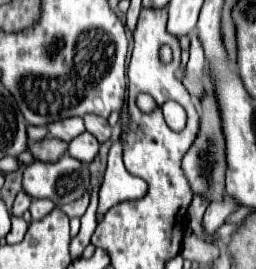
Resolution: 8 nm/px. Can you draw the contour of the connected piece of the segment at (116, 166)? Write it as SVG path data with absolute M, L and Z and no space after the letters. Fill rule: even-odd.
M119 137L113 141L113 145L109 149L109 163L107 163L103 185L99 191L97 219L101 219L103 213L107 209L111 209L113 205L117 205L119 201L141 199L147 191L147 183L143 179L127 173L123 161L121 161L121 153L123 153L123 141Z

